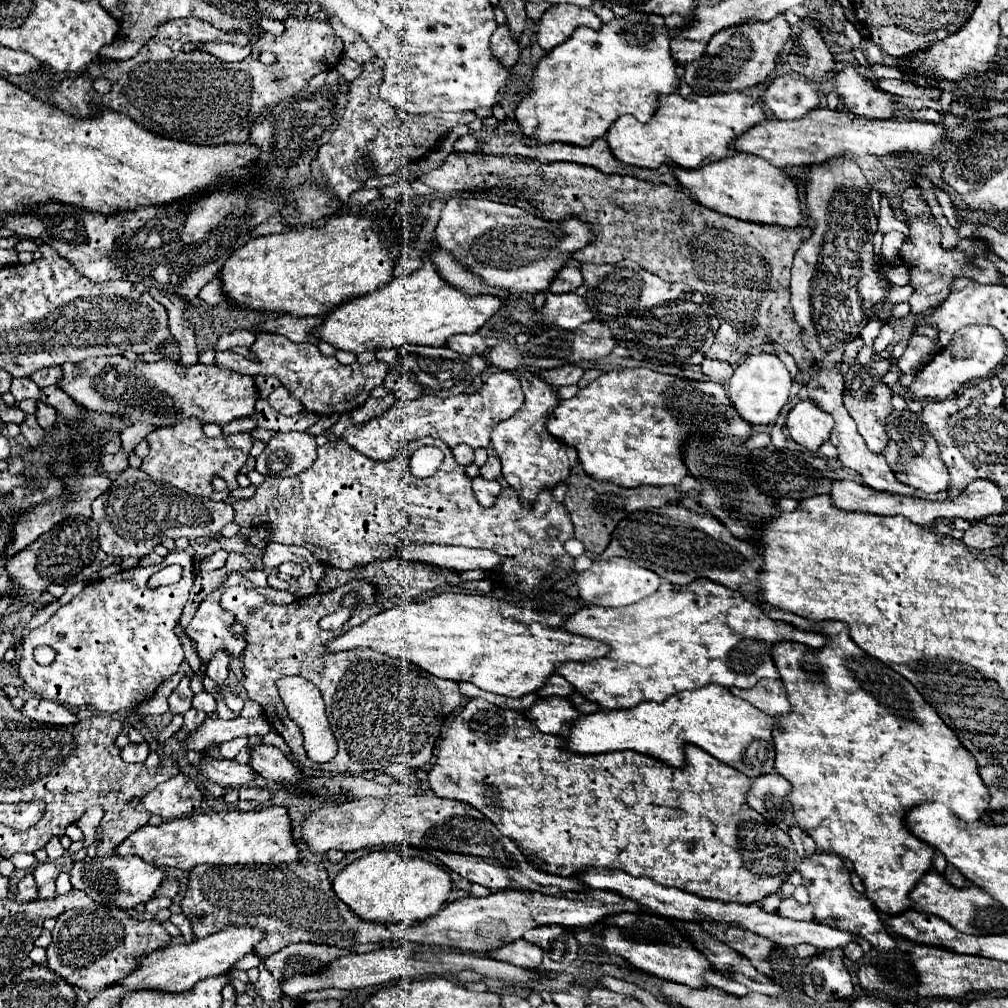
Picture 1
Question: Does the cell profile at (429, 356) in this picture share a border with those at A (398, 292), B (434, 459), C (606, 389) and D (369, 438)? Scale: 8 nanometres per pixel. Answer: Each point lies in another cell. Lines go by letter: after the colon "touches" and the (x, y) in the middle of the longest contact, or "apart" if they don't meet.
A: touches (411, 344)
B: apart
C: apart
D: touches (442, 396)

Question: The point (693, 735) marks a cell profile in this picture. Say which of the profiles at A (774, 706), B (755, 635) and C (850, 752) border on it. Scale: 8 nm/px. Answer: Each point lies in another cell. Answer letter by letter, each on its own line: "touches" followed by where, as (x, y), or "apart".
A: touches (751, 704)
B: touches (668, 697)
C: touches (774, 745)

